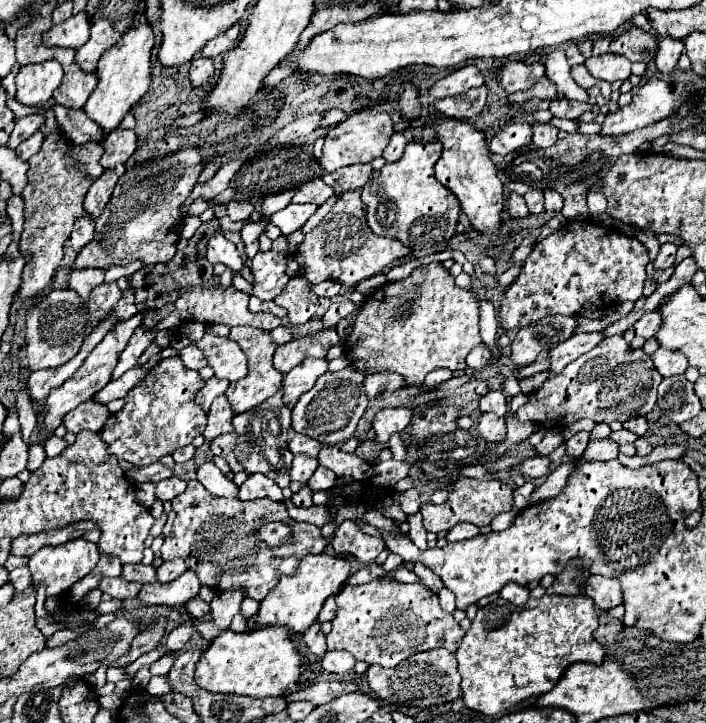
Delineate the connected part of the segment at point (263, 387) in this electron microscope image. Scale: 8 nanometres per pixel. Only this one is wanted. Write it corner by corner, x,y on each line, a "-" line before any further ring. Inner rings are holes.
233,327
229,337
241,345
243,353
249,359
249,373
247,373
247,377
243,377
241,381
231,383
227,393
225,393
229,403
231,403
231,409
235,413
243,413
243,411
249,411
255,405
263,403
265,399
269,399
281,387
283,375
279,371
275,371
275,367
273,367
273,353
275,353
277,345
275,345
275,341
271,339
271,335
267,331
253,329
253,327

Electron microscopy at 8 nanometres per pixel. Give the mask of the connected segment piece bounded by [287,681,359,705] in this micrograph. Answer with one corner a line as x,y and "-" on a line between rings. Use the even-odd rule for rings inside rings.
323,681
323,683
311,685
303,691
295,691
291,695
287,695
287,701
311,701
313,705
325,705
345,693
355,693
355,691
359,691
359,685
355,685
351,681
335,681
335,683

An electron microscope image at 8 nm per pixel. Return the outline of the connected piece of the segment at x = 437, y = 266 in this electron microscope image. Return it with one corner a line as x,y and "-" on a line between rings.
431,263
427,267
415,269
413,275
403,281
387,283
385,287
375,289
367,297
351,329
351,335
345,341
345,353
351,359
351,365
363,375
375,371
397,371
407,379
407,387
419,387
425,375
433,369
465,369
467,353
481,343
483,341
479,335
479,299
471,291
457,287
453,277
447,269
443,269
441,263

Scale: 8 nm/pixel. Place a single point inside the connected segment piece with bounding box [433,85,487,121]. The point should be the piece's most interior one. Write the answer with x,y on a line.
465,106

